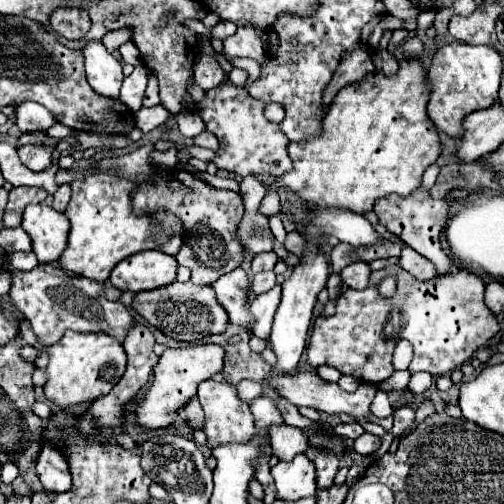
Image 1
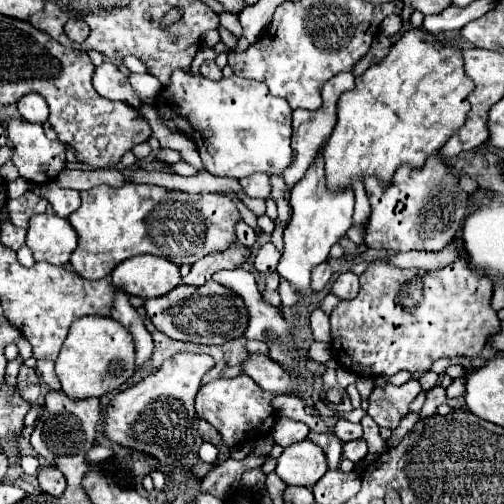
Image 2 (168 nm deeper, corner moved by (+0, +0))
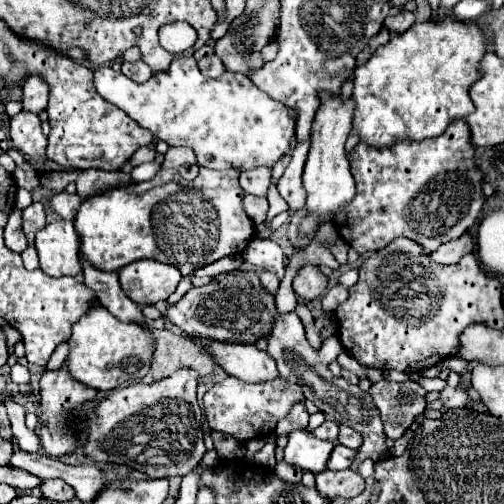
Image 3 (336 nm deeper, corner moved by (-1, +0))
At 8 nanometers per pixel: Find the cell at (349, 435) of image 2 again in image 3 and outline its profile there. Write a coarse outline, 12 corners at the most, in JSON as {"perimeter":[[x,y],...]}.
{"perimeter":[[339,424],[339,444],[359,448],[363,436],[347,424]]}

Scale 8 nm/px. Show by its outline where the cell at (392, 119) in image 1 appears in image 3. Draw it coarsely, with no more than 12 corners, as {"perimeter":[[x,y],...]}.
{"perimeter":[[413,24],[353,74],[353,128],[383,150],[473,110],[487,38]]}

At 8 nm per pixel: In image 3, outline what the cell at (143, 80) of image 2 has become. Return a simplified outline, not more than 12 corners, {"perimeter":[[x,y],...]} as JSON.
{"perimeter":[[141,60],[123,62],[123,74],[143,84],[151,70]]}

